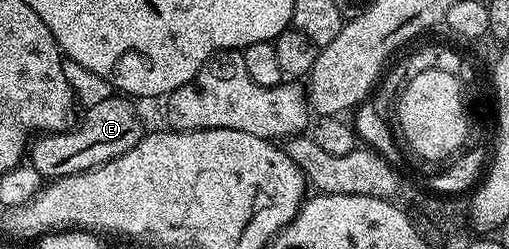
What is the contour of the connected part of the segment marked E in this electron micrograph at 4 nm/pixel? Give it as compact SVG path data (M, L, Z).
M124 97L101 101L99 105L87 108L85 115L88 116L85 119L83 116L71 131L41 134L37 138L40 140L37 143L35 140L30 147L32 168L43 175L45 180L51 181L59 179L61 175L73 175L100 167L106 161L134 149L134 145L138 145L138 141L144 138L146 126L140 120L139 113L127 102L131 103Z

